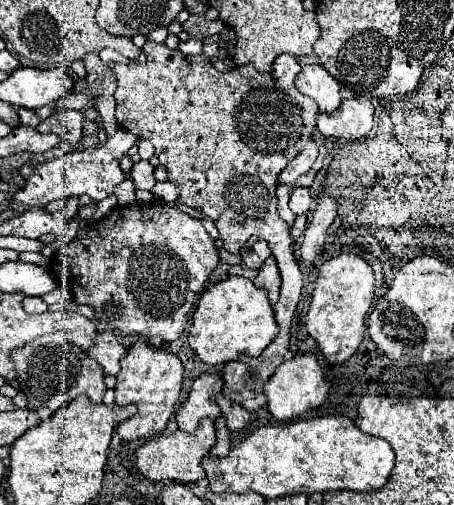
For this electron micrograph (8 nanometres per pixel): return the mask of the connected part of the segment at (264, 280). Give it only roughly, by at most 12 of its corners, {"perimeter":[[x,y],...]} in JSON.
{"perimeter":[[273,257],[261,265],[253,283],[277,303],[281,275]]}

